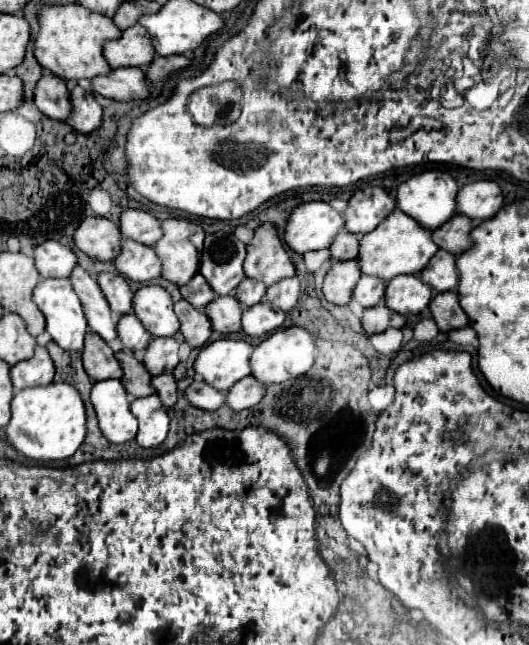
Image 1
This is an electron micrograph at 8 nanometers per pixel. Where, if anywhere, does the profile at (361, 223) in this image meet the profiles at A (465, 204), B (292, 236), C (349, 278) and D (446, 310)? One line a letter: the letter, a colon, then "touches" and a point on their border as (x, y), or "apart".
A: apart
B: touches (344, 220)
C: apart
D: apart

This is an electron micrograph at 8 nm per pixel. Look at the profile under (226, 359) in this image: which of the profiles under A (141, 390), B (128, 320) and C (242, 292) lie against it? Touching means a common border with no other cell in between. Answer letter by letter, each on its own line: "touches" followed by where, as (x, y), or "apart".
A: apart
B: apart
C: apart

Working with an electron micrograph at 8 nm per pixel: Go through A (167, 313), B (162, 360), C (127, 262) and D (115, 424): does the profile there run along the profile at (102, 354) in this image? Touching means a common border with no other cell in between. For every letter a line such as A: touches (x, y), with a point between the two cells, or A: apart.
A: apart
B: apart
C: apart
D: touches (107, 379)

